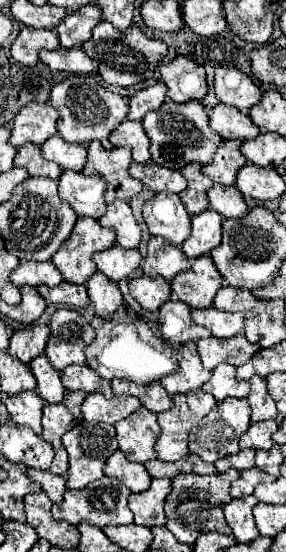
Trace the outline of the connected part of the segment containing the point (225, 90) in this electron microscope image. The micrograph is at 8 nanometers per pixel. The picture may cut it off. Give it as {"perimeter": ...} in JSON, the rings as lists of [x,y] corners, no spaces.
{"perimeter":[[[216,68],[214,92],[220,102],[228,106],[236,106],[240,110],[252,108],[260,102],[262,92],[252,82],[252,78],[238,68]]]}

